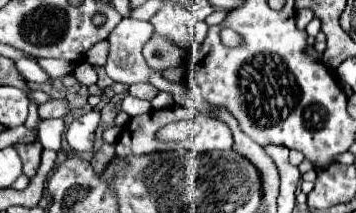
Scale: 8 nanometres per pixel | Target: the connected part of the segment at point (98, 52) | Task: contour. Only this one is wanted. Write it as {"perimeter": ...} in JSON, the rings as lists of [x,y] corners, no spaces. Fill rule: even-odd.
{"perimeter":[[[103,40],[103,42],[99,42],[97,46],[93,46],[93,54],[89,52],[89,54],[87,54],[87,60],[89,60],[89,62],[93,60],[93,66],[105,66],[107,54],[109,54],[109,42]]]}

